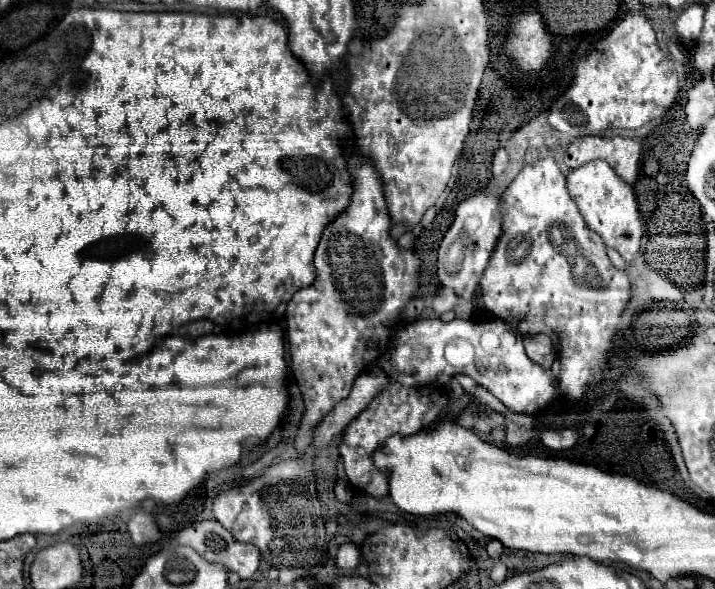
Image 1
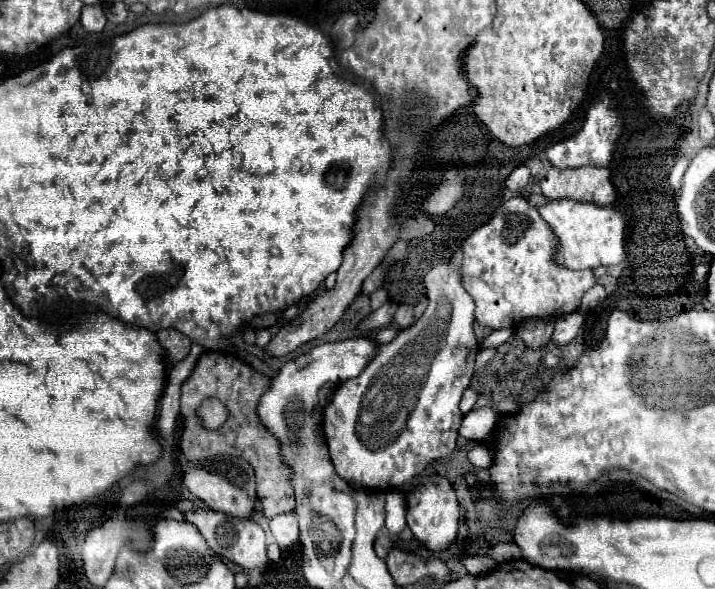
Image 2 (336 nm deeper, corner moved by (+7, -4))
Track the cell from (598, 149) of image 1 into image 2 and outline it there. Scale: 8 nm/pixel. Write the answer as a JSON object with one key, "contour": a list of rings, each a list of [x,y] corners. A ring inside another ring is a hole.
{"contour":[[[552,166],[540,186],[546,198],[574,198],[598,206],[610,206],[618,196],[610,180],[610,168],[602,166],[580,166],[578,170],[556,170]]]}

